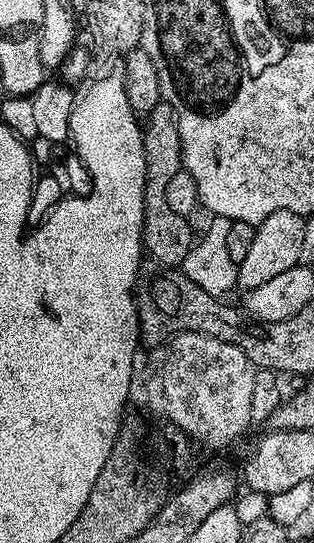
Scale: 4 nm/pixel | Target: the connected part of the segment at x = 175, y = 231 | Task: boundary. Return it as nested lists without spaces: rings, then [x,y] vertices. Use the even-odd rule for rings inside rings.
[[[161,99],[154,111],[146,114],[148,126],[143,126],[144,158],[146,159],[146,175],[144,176],[144,231],[142,245],[147,256],[160,265],[169,267],[183,266],[186,255],[194,244],[194,232],[188,224],[189,218],[178,215],[166,204],[166,186],[173,175],[178,175],[182,167],[182,143],[178,135],[178,123],[174,115],[174,107]]]

